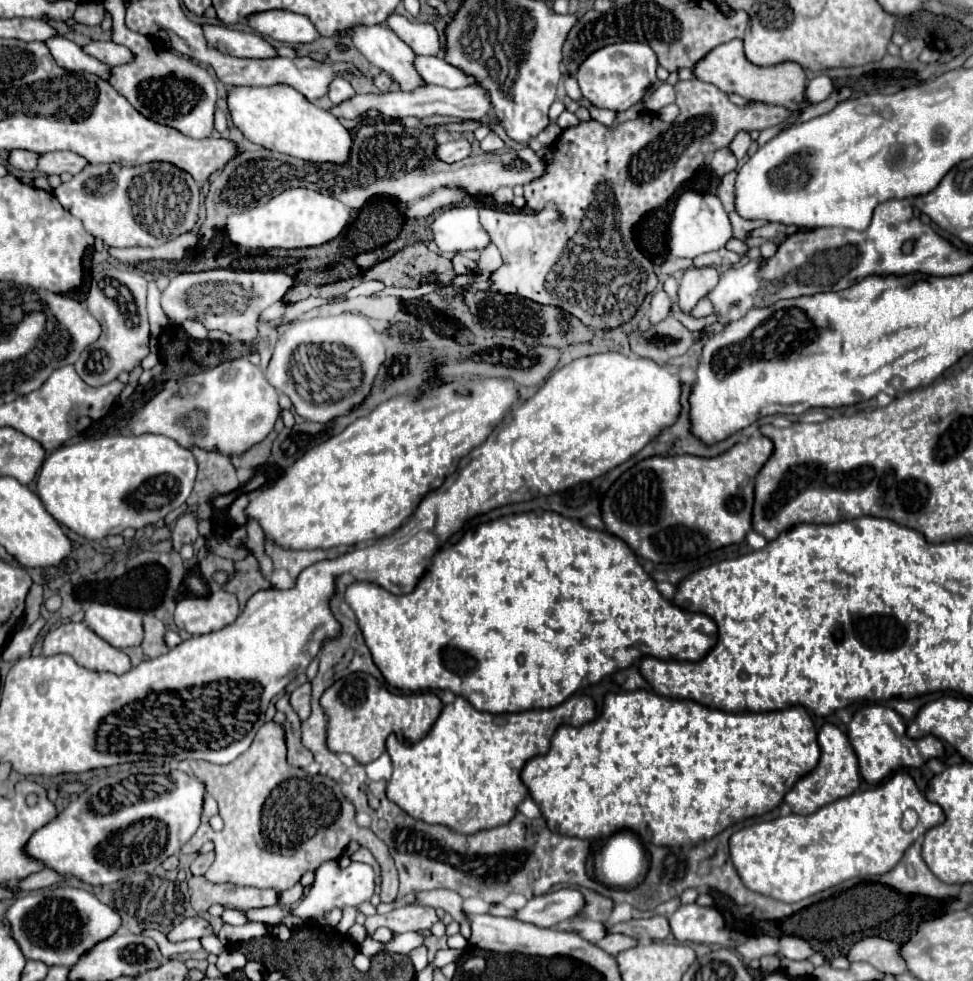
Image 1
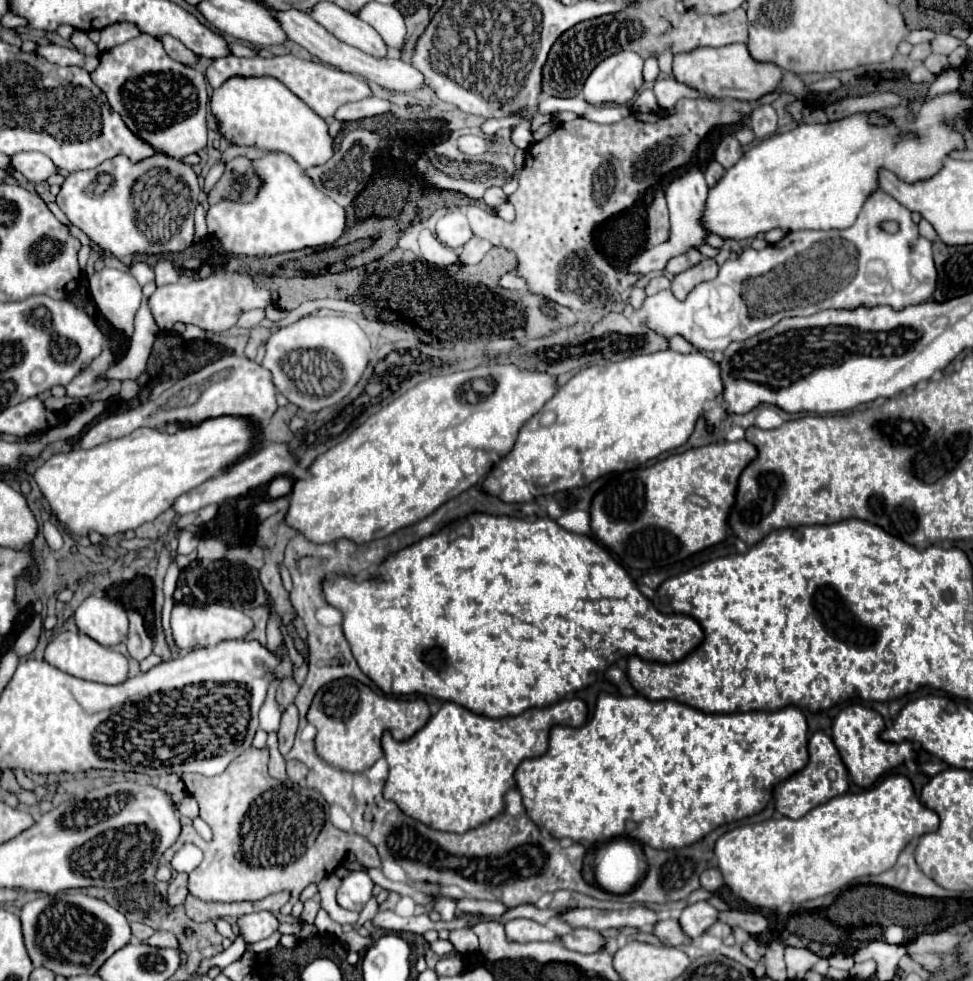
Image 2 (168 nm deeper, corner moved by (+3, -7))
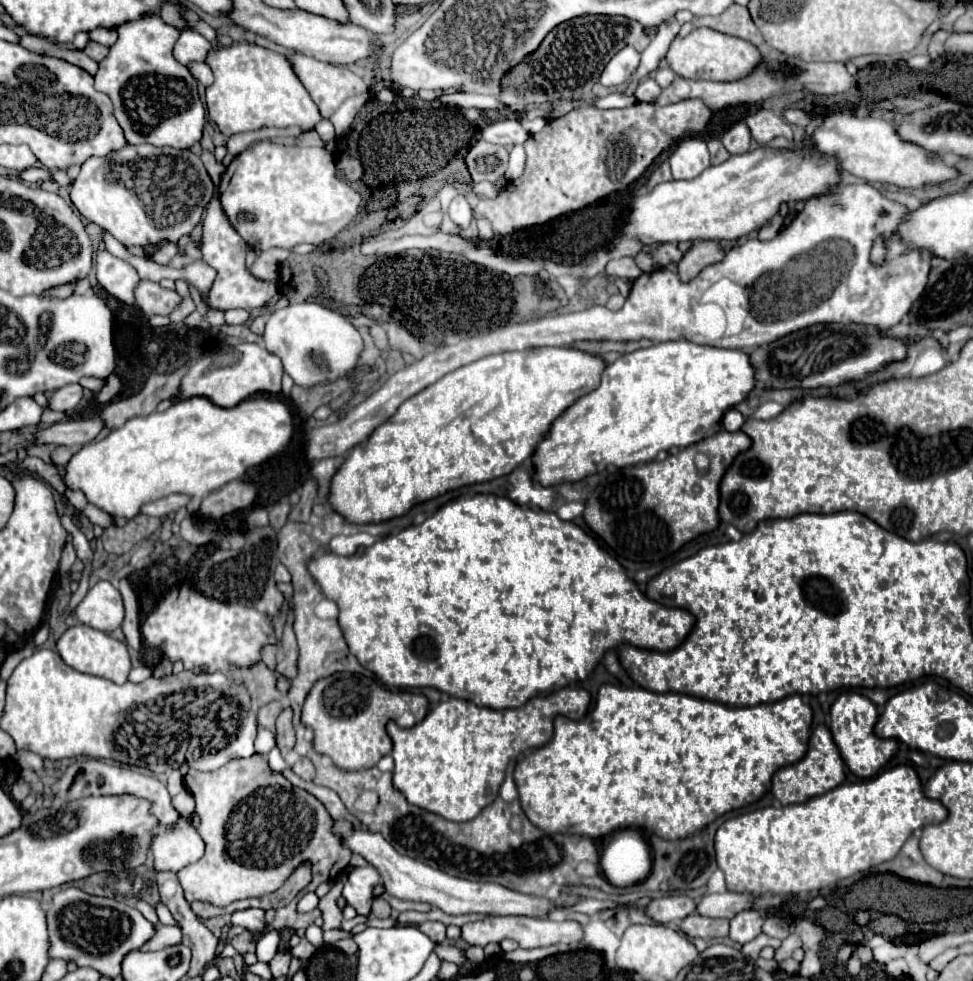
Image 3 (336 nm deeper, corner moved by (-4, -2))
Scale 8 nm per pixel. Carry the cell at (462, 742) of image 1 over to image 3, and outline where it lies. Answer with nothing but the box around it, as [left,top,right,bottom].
[387,688,589,820]

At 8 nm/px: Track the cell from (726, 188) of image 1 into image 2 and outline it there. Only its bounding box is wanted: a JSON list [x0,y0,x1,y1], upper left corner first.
[704,161,724,185]

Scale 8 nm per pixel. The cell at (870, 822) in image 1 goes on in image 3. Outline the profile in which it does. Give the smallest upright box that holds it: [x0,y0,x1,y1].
[715,766,947,894]

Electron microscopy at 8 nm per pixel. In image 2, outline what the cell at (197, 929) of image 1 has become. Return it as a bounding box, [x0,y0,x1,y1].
[142,931,178,947]

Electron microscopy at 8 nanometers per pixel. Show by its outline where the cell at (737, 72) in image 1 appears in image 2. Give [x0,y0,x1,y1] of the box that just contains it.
[672,43,780,101]

